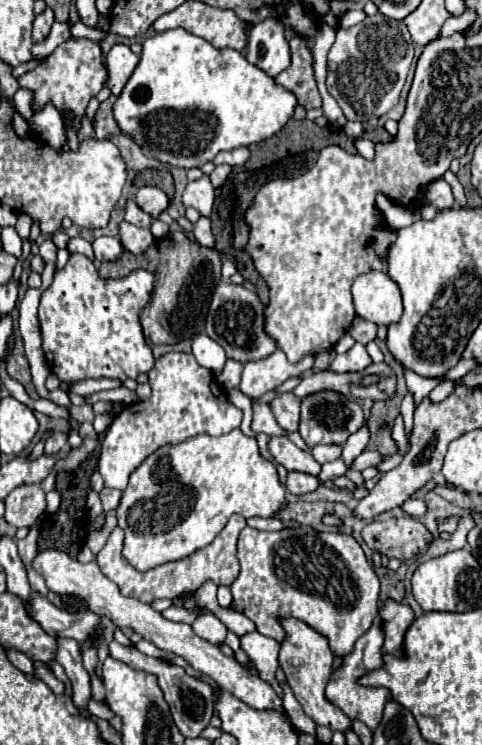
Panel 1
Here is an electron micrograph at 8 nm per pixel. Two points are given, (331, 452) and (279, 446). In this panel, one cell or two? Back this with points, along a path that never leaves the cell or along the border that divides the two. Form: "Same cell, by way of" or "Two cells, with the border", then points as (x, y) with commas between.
Two cells, with the border (310, 451), (312, 453), (312, 456), (315, 458), (315, 461), (317, 461), (317, 463), (320, 463), (322, 466)

